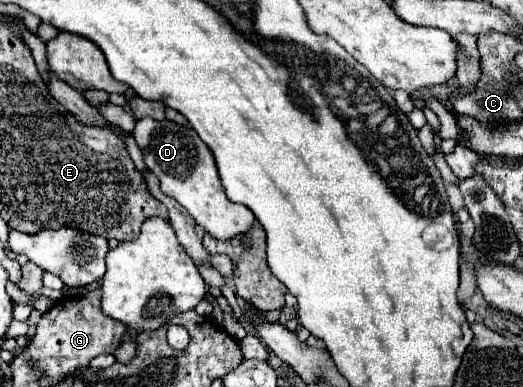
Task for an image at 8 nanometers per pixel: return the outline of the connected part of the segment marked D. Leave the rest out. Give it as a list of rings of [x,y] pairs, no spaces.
[[[142,118],[136,120],[132,136],[144,154],[148,172],[158,176],[160,190],[180,202],[208,234],[218,240],[226,240],[246,232],[254,224],[254,214],[246,206],[234,204],[226,198],[218,180],[214,156],[190,126],[180,126],[170,120]]]

